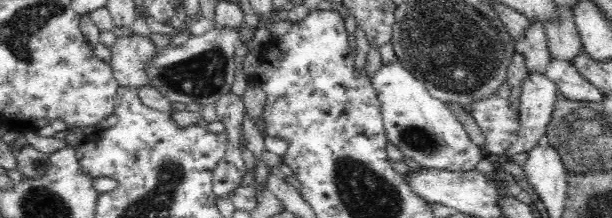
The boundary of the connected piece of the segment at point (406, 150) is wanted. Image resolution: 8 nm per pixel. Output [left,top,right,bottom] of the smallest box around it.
[371,61,486,172]

